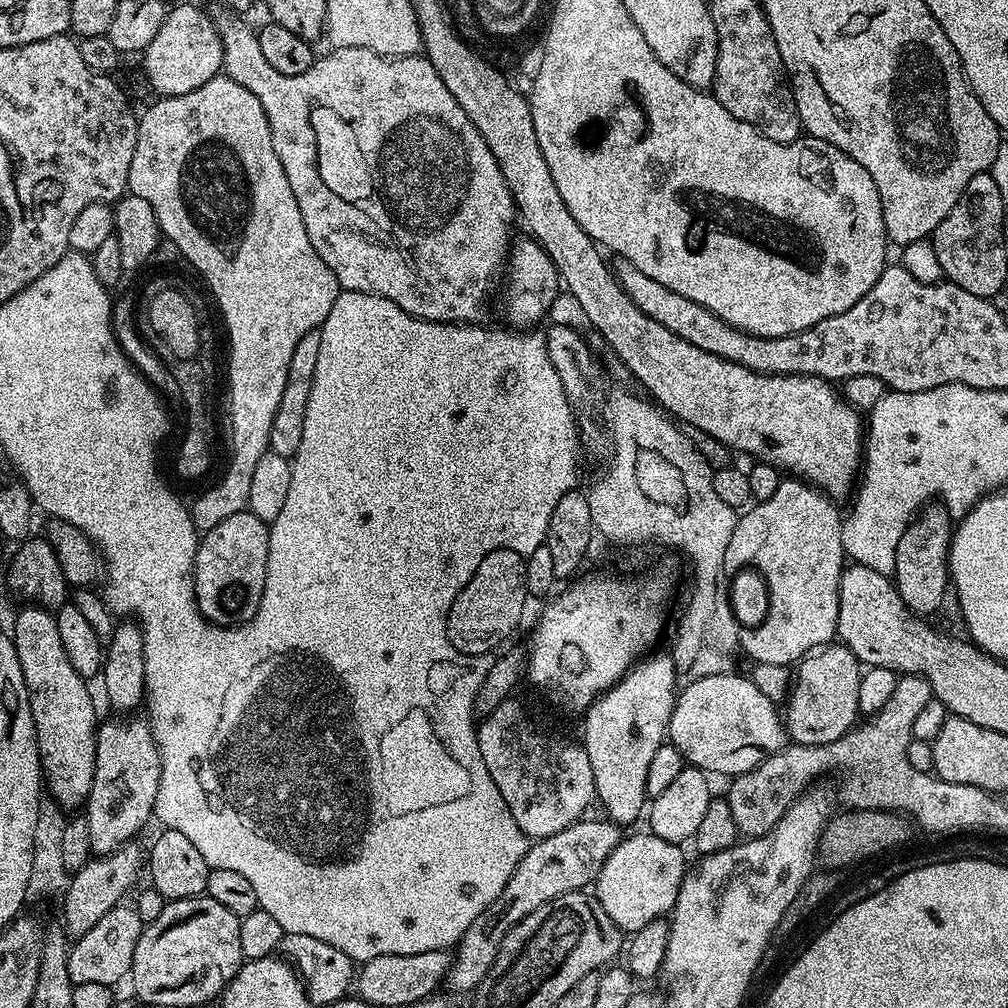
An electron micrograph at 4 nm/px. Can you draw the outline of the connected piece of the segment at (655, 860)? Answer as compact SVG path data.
M643 831L629 840L628 837L621 839L594 881L594 899L625 934L637 932L646 922L654 922L671 913L686 871L685 849L681 845L666 842L666 838L658 838L651 831Z

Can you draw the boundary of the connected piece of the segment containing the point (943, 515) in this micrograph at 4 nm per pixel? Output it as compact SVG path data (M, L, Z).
M932 502L920 509L898 542L894 558L894 583L902 602L911 612L928 614L944 604L944 595L950 592L948 550L952 547L953 517L939 503Z

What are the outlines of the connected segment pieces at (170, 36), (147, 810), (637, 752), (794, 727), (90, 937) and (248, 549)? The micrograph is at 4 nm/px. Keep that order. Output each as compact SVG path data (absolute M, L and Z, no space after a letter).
M196 4L169 7L168 17L162 22L162 30L154 34L154 42L144 49L142 59L148 84L156 91L157 97L190 94L190 90L206 86L210 78L221 75L224 67L222 42L213 17L208 17Z
M112 718L96 729L96 753L94 754L94 782L82 808L82 818L90 833L90 846L97 856L108 856L123 844L135 841L144 823L153 819L158 798L158 786L162 778L160 748L154 743L154 734L147 719Z
M649 655L633 664L632 669L613 688L607 688L583 713L582 747L594 770L596 800L604 807L603 815L621 826L632 824L646 812L646 770L658 746L665 743L668 723L676 705L677 661L671 655Z
M833 642L805 656L796 670L796 685L788 696L788 713L785 711L782 716L787 739L794 744L814 746L842 738L857 723L860 712L860 659L843 644Z
M117 906L107 912L96 925L90 926L86 934L75 937L68 950L68 969L73 985L82 982L102 982L111 985L122 974L131 972L134 962L134 946L145 930L145 925L138 918L135 907Z
M250 511L230 514L208 532L199 537L196 545L196 605L211 624L235 626L244 624L258 610L266 586L266 562L268 561L269 525Z

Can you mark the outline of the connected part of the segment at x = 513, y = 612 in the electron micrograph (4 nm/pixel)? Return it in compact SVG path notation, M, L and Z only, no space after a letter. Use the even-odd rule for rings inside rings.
M499 548L478 562L474 578L454 598L448 615L448 637L459 652L467 656L495 653L501 647L499 644L519 626L524 616L524 600L529 599L524 586L524 561L525 557L514 550Z

